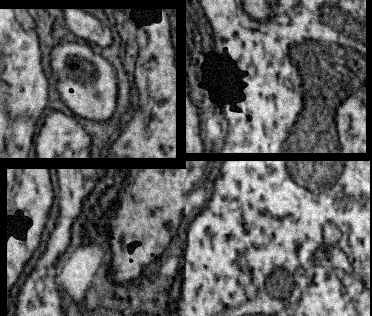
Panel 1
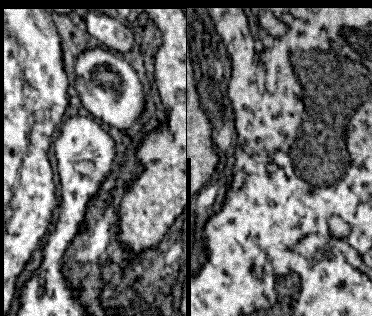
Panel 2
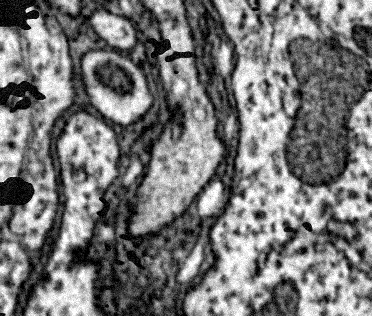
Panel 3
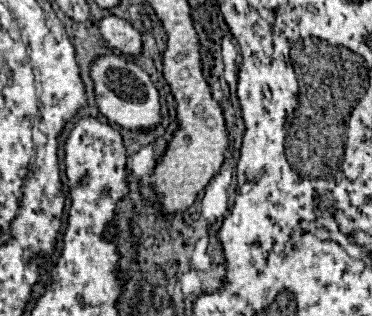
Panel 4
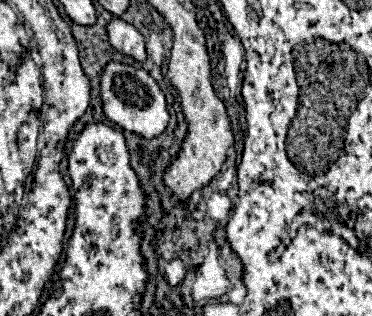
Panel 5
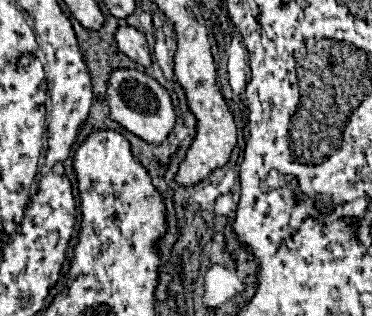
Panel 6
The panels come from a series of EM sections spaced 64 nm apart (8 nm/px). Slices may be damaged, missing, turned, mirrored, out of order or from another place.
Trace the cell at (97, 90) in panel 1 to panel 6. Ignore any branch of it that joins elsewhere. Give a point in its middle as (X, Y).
(142, 105)

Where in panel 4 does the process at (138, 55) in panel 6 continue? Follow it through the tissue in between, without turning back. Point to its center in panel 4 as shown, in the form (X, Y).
(119, 34)

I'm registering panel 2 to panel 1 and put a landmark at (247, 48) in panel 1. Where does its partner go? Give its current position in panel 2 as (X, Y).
(254, 61)

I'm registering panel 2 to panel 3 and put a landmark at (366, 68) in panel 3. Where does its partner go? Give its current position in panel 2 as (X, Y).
(366, 75)

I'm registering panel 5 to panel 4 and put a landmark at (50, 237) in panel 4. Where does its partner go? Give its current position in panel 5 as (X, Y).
(50, 237)

